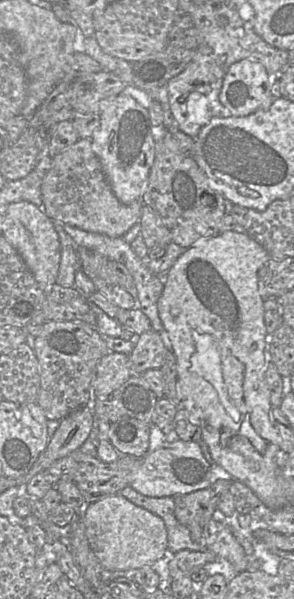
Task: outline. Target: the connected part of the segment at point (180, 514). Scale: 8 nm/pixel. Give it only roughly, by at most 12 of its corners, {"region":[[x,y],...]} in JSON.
{"region":[[233,480],[173,497],[174,514],[186,527],[204,526]]}

